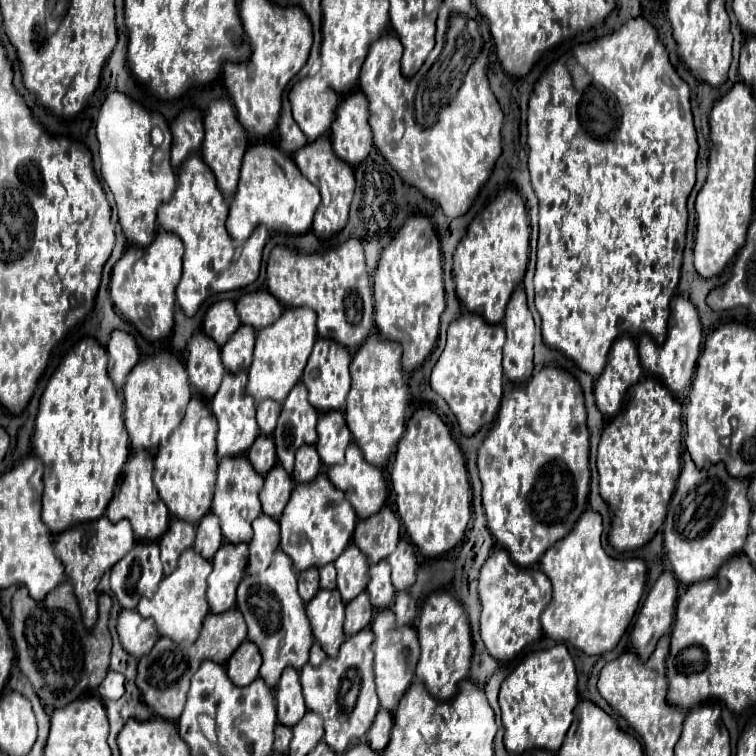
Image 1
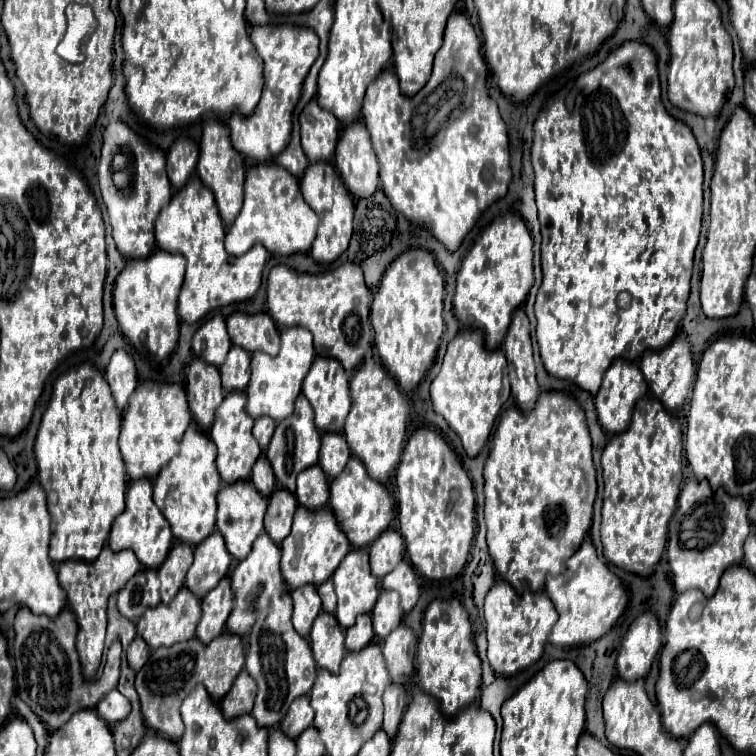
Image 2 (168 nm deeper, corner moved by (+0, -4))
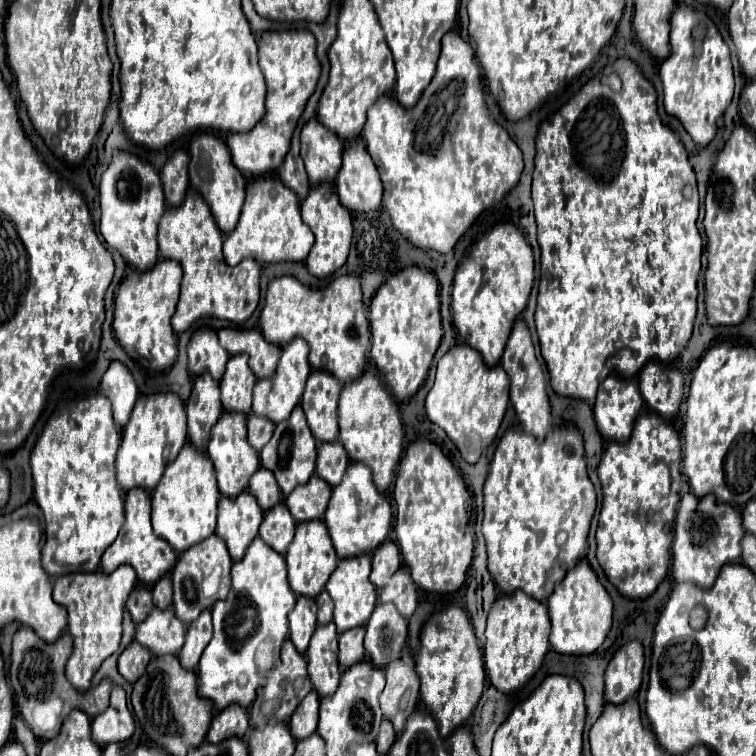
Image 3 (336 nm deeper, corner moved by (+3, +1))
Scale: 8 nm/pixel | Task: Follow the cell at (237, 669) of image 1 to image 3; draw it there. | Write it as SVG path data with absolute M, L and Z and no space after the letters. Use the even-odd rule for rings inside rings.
M233 704L213 716L211 728L207 732L207 740L217 744L229 736L243 736L247 732L247 728L249 728L247 710L243 706Z

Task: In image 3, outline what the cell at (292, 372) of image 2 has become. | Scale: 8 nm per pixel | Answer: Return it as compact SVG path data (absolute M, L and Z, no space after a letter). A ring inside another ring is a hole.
M293 338L291 342L283 344L281 358L279 358L275 374L269 376L269 378L259 378L255 382L255 388L253 388L253 406L251 406L253 414L265 416L265 418L269 418L275 424L283 422L285 418L289 418L291 410L301 402L301 394L303 394L307 376L311 372L311 366L309 366L307 358L309 358L309 344L303 338Z

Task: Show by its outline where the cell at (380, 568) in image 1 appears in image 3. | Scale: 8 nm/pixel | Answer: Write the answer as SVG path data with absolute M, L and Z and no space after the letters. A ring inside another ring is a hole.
M377 602L367 622L365 658L375 666L385 668L391 660L399 658L407 646L407 620L399 614L393 602Z

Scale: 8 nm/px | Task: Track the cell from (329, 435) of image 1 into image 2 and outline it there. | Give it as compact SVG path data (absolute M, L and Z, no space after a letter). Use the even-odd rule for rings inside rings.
M322 435L318 465L330 479L342 473L348 459L350 459L350 449L348 443L344 443L342 435Z

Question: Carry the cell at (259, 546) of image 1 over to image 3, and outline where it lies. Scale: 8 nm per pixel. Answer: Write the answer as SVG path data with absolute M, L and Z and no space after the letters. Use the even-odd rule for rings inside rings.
M255 538L247 548L241 562L231 568L231 588L225 600L213 604L213 640L205 648L199 662L199 694L213 700L215 710L237 702L249 710L255 700L255 688L263 684L257 674L255 654L259 644L271 640L277 650L283 638L289 636L287 614L295 606L295 592L287 582L285 556L277 554L271 546L265 546L261 538Z

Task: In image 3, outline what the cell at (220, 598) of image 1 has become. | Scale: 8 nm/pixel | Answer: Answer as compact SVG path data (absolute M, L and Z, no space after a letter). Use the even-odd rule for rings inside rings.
M205 608L197 620L191 622L189 630L187 630L187 640L185 646L179 654L179 660L185 668L193 670L197 668L197 662L203 654L203 650L207 648L207 644L211 642L213 636L213 622L211 622L211 608Z

